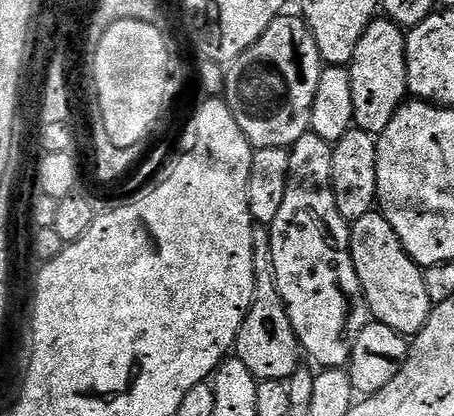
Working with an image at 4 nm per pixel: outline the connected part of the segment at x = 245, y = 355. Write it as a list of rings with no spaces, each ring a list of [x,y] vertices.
[[[253,225],[254,232],[254,268],[256,269],[256,291],[254,300],[248,309],[246,320],[236,337],[235,357],[250,368],[250,372],[259,381],[285,381],[302,366],[300,341],[290,324],[290,316],[284,307],[282,296],[276,287],[276,273],[272,263],[272,245],[270,230],[267,226]]]

